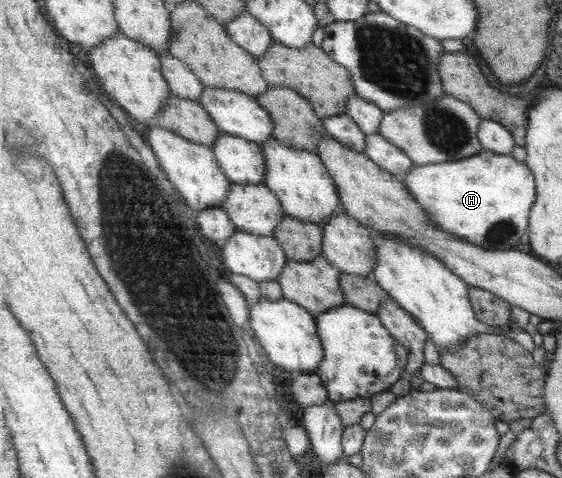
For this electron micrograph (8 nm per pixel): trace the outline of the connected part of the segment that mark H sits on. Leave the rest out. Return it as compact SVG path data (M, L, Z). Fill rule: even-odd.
M482 150L457 162L415 165L403 181L437 228L485 250L520 248L521 238L530 230L536 180L528 164L519 163L511 153Z

